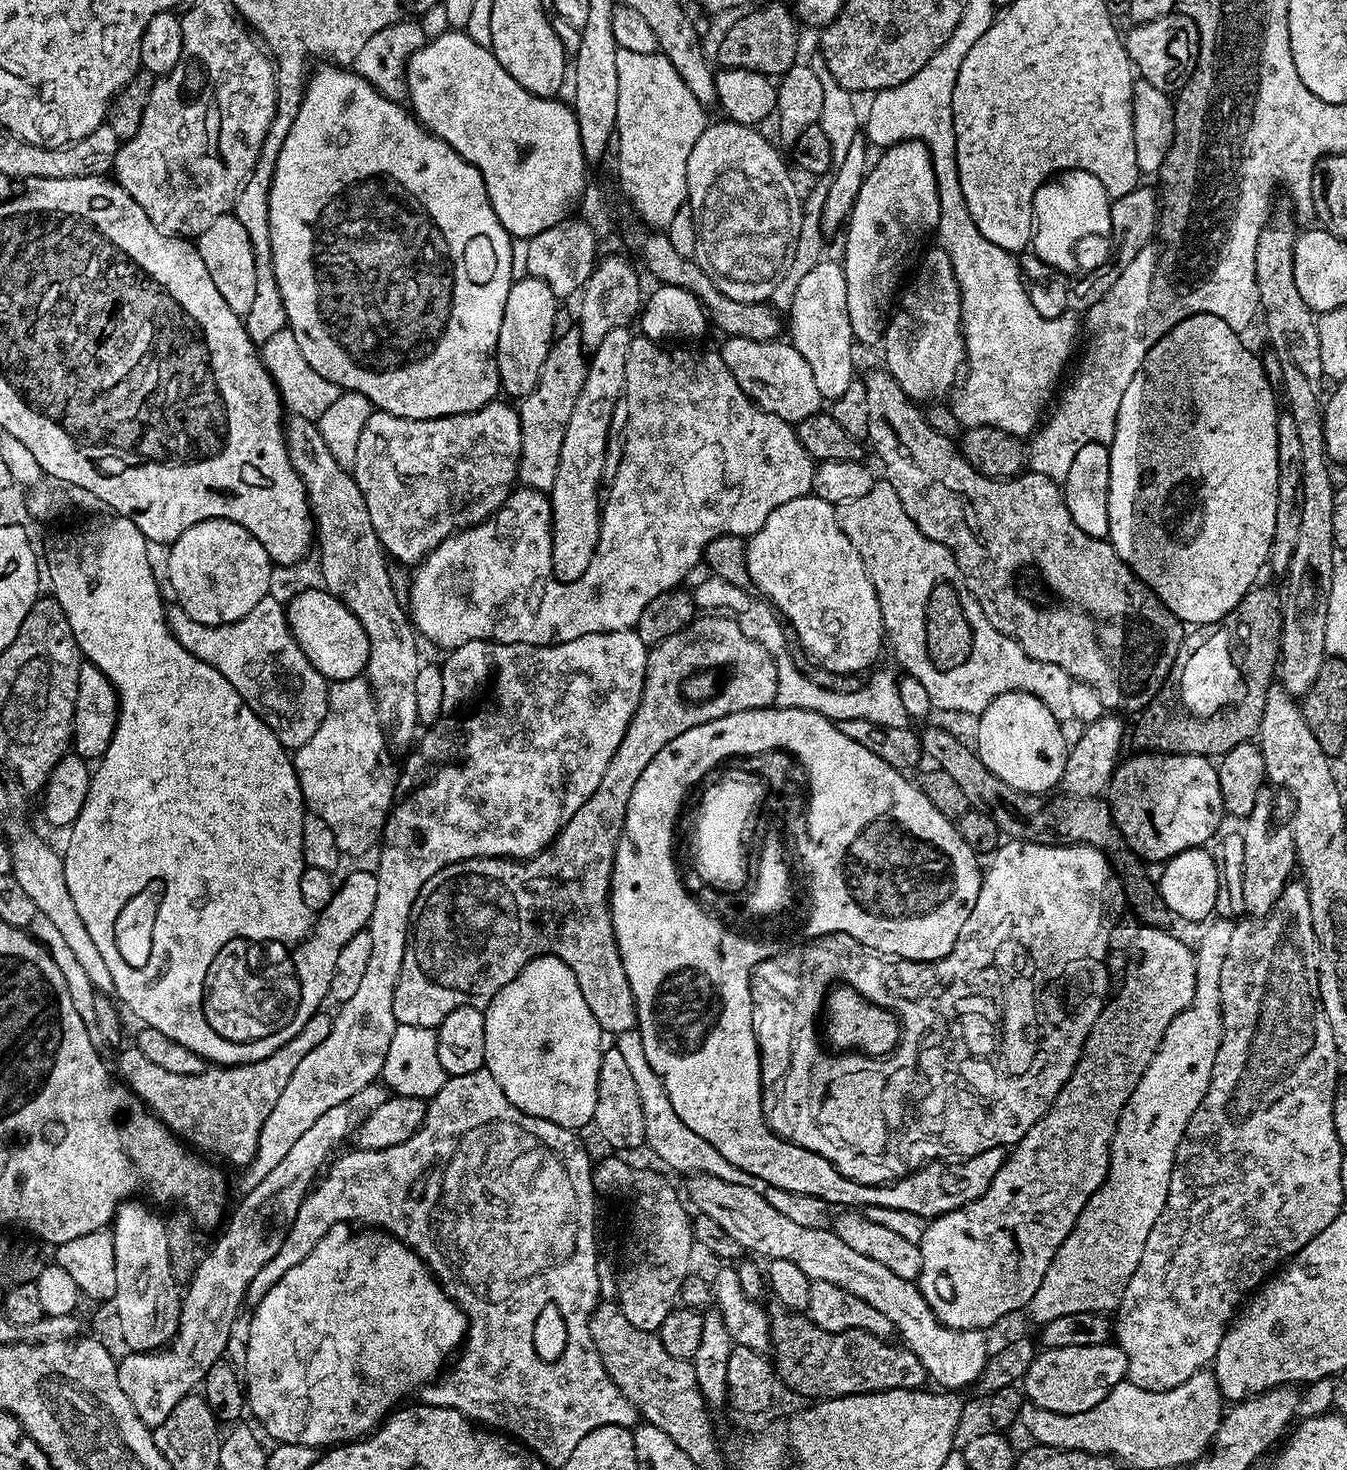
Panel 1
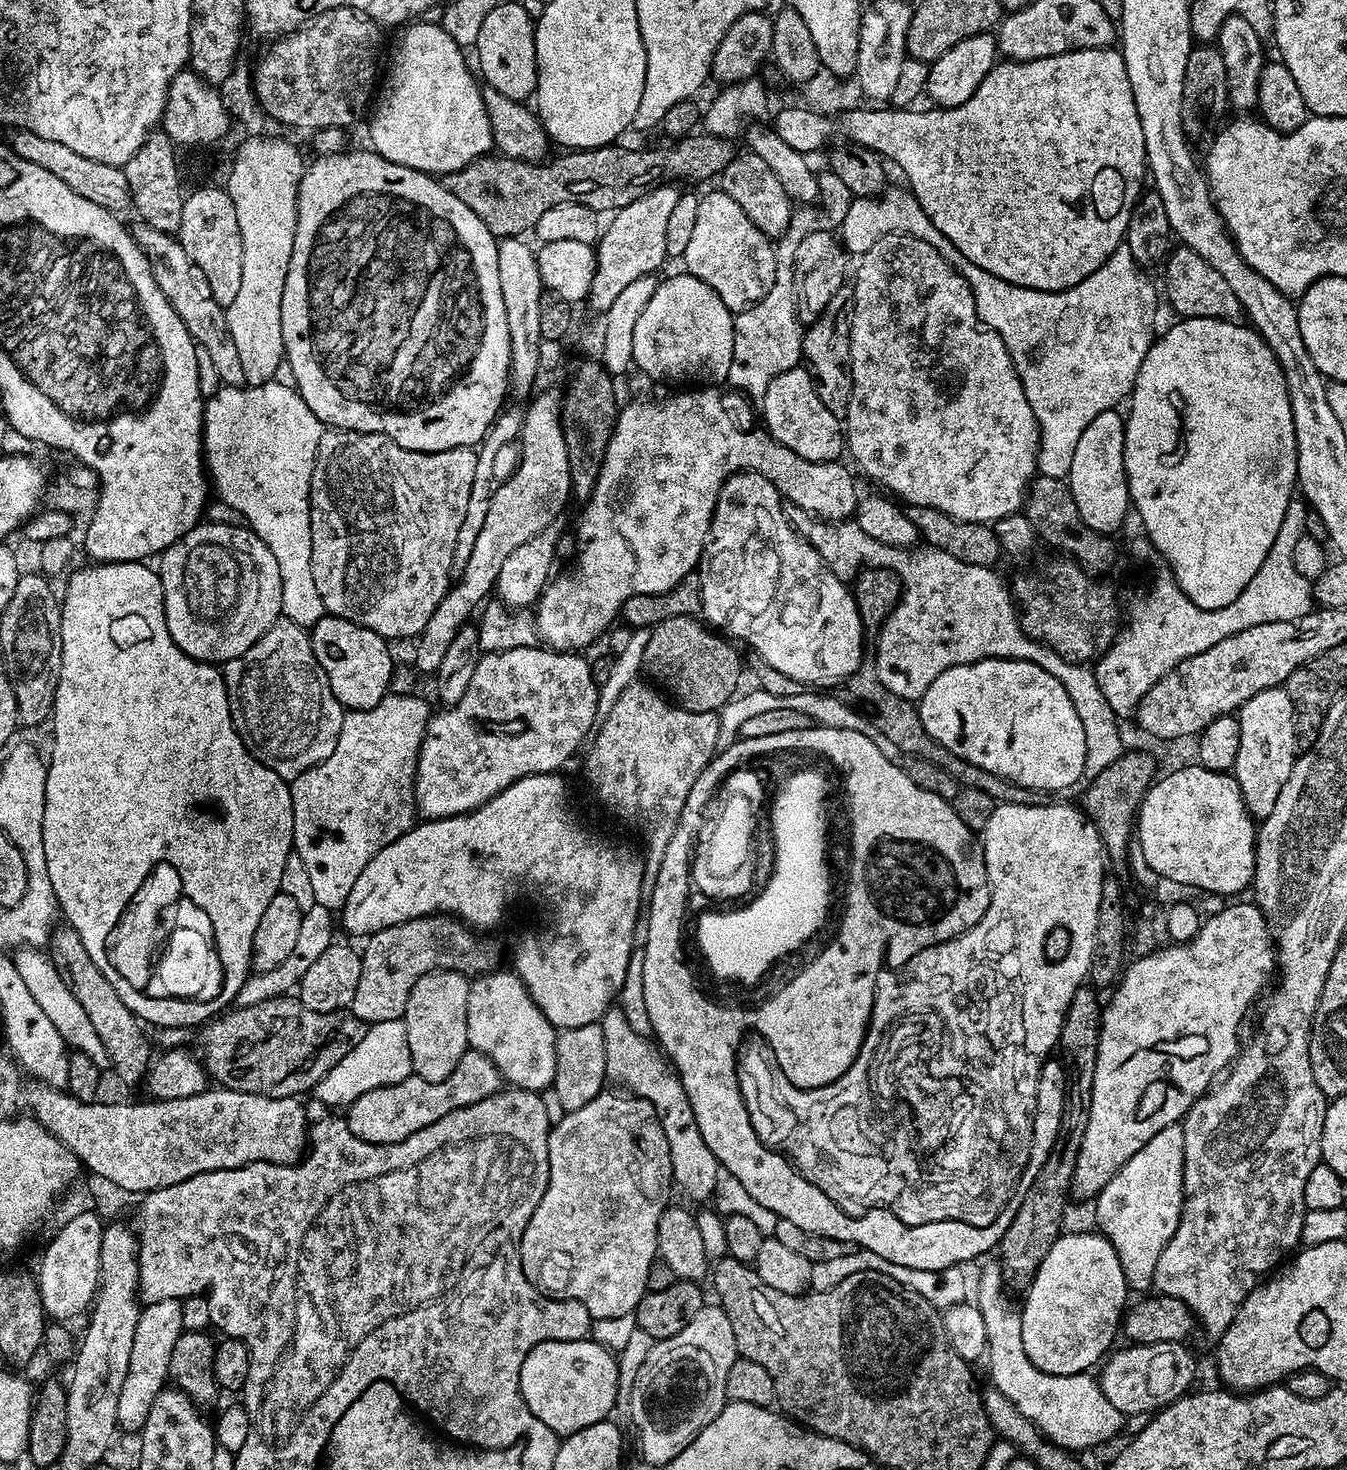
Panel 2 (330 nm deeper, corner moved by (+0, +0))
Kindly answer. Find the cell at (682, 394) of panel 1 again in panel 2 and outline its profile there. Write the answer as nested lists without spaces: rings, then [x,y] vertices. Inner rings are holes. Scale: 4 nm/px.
[[[696,386],[692,392],[680,392],[677,396],[668,396],[665,400],[644,400],[648,398],[636,398],[633,404],[628,404],[619,409],[616,417],[616,425],[612,428],[612,437],[608,443],[608,449],[604,455],[604,461],[600,464],[600,473],[596,479],[596,485],[591,496],[588,497],[584,507],[584,514],[580,518],[580,549],[576,552],[576,569],[573,572],[564,572],[555,577],[544,589],[539,600],[534,605],[536,628],[540,631],[543,643],[553,650],[584,650],[587,644],[592,644],[618,617],[623,613],[624,603],[635,595],[658,595],[670,591],[676,584],[682,582],[687,576],[693,575],[694,569],[700,563],[700,556],[704,552],[704,540],[708,537],[708,527],[712,521],[712,515],[720,501],[720,491],[728,477],[736,472],[757,472],[779,490],[781,497],[789,505],[795,506],[801,512],[807,512],[813,517],[824,522],[844,522],[855,517],[856,506],[860,503],[861,493],[856,493],[856,480],[843,468],[843,463],[835,460],[826,462],[814,462],[794,454],[782,442],[778,442],[763,426],[752,428],[752,423],[757,423],[758,416],[752,413],[749,397],[735,391],[725,390],[720,386]]]

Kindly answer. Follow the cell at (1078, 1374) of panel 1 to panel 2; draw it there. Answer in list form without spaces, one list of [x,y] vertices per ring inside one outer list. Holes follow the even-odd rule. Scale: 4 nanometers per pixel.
[[[1154,1342],[1132,1344],[1121,1352],[1113,1351],[1103,1361],[1104,1369],[1098,1373],[1102,1394],[1106,1394],[1114,1410],[1123,1412],[1125,1417],[1142,1414],[1143,1411],[1153,1414],[1159,1412],[1193,1387],[1191,1384],[1196,1380],[1196,1360],[1188,1346],[1184,1342]]]

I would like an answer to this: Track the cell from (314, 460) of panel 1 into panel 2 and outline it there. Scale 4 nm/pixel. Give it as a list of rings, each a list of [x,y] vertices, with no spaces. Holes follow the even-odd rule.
[[[137,219],[135,223],[136,225],[131,225],[130,228],[132,237],[148,255],[158,288],[162,290],[162,294],[166,294],[166,298],[174,306],[178,316],[182,318],[186,330],[202,349],[206,360],[208,355],[207,363],[216,371],[219,383],[230,388],[245,387],[242,358],[238,358],[238,346],[234,346],[234,338],[230,334],[228,313],[213,298],[210,282],[206,282],[206,274],[202,274],[202,270],[194,266],[190,254],[186,254],[186,250],[175,235],[154,230],[154,226],[150,226],[141,219]]]

